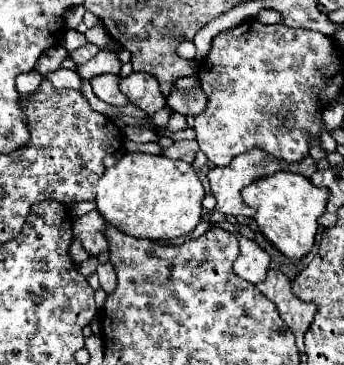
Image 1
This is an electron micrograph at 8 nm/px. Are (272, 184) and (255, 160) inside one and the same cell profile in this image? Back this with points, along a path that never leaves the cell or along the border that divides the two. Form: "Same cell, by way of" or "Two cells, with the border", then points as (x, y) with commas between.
Two cells, with the border (254, 218), (256, 209), (249, 207), (243, 201), (241, 195), (243, 187), (247, 187), (255, 179), (260, 179), (282, 170), (300, 173), (310, 178)

